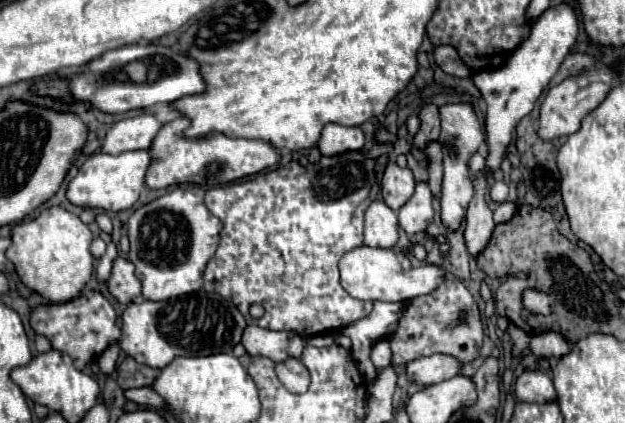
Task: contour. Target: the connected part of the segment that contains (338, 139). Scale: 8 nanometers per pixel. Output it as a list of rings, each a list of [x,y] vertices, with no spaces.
[[[326,124],[318,140],[318,150],[324,156],[334,156],[346,150],[362,150],[364,144],[366,144],[366,138],[360,128]]]

